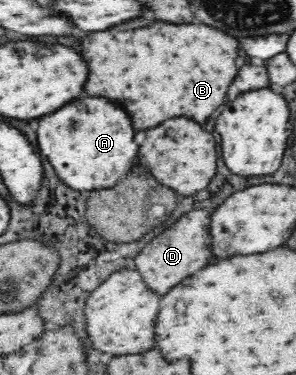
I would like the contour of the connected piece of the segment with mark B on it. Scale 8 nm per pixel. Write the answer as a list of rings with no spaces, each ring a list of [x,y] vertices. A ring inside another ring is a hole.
[[[134,19],[132,23],[122,23],[106,31],[88,33],[78,47],[88,63],[88,81],[84,83],[84,93],[88,97],[106,97],[122,105],[130,115],[132,127],[136,131],[156,127],[158,123],[172,117],[188,117],[204,123],[210,113],[224,103],[224,93],[238,71],[234,65],[238,57],[236,39],[208,25],[172,25],[164,21],[146,21],[144,27],[138,27],[138,19]]]

